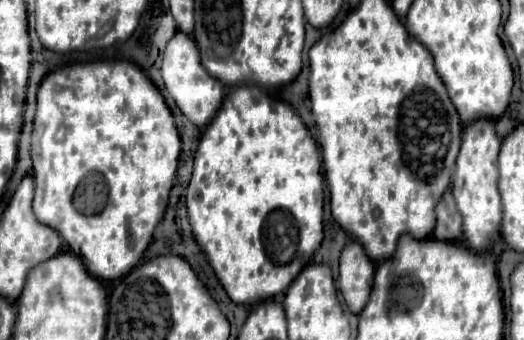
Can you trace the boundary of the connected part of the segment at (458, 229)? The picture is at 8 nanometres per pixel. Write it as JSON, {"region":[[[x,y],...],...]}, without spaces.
{"region":[[[446,191],[440,203],[436,205],[436,217],[438,217],[438,223],[436,223],[434,237],[438,241],[456,241],[462,235],[462,221],[450,191]]]}

